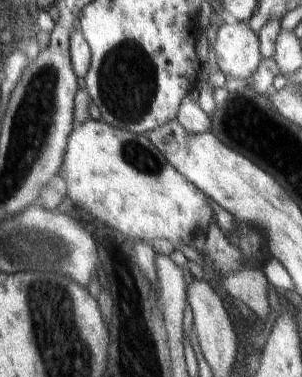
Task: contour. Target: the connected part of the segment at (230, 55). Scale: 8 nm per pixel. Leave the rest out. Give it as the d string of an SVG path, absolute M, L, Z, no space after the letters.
M223 22L217 31L215 37L215 45L213 51L215 51L218 70L223 73L227 78L237 78L247 80L255 73L255 70L259 67L262 55L260 52L260 43L257 34L249 23L233 23L229 25Z

